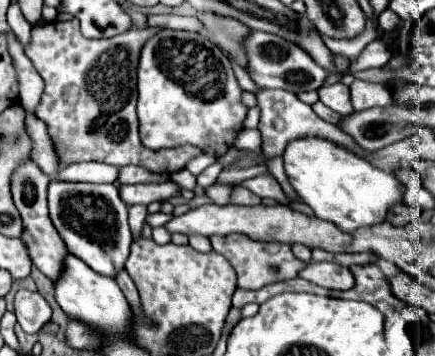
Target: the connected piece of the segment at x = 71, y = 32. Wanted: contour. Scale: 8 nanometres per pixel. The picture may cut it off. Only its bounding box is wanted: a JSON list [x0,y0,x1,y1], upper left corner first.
[25,20,199,174]

